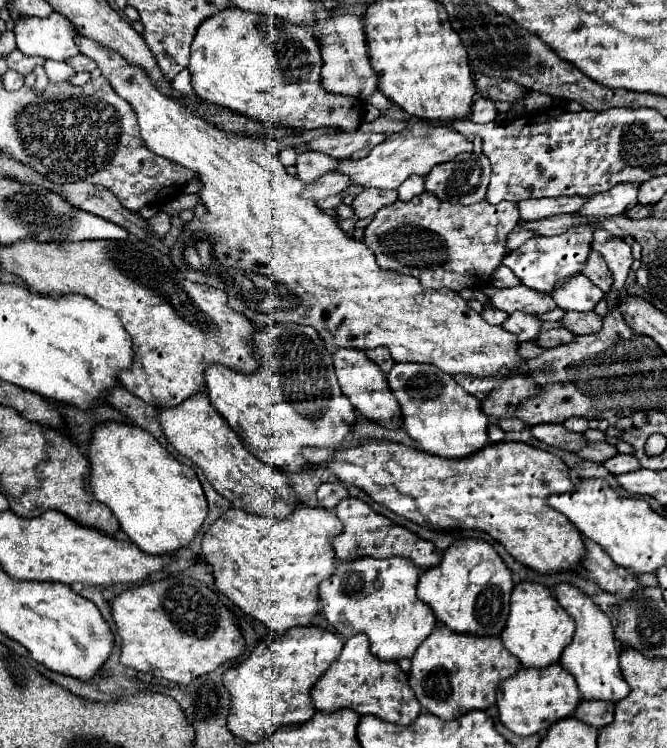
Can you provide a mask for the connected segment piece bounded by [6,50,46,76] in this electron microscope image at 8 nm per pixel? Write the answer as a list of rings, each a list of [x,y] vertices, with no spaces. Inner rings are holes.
[[[14,50],[14,52],[10,52],[10,54],[6,56],[8,68],[10,68],[10,70],[16,70],[16,72],[22,74],[22,76],[30,74],[36,66],[42,66],[44,62],[46,62],[44,58],[30,58],[30,56],[22,54],[20,50]]]

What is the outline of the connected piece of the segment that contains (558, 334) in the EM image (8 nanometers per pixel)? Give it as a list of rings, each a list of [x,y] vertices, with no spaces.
[[[554,328],[554,330],[548,330],[548,332],[540,332],[538,338],[536,338],[536,344],[540,348],[554,348],[554,346],[560,346],[560,344],[566,344],[574,338],[574,334],[566,328]]]

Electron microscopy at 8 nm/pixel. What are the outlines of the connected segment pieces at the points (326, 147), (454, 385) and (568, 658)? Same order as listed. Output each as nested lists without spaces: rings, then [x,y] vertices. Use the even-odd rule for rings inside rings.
[[[344,132],[336,136],[320,136],[310,140],[304,148],[326,152],[332,158],[348,158],[358,150],[372,150],[376,144],[386,140],[384,134],[374,132]]]
[[[394,364],[388,384],[402,408],[404,430],[420,450],[442,458],[466,458],[488,444],[488,416],[478,398],[468,394],[450,374],[430,364]]]
[[[558,584],[554,588],[554,594],[560,602],[560,606],[574,618],[576,622],[576,634],[572,644],[564,650],[560,664],[574,676],[582,696],[586,700],[606,700],[606,702],[620,702],[630,694],[630,686],[622,678],[618,660],[620,660],[620,650],[616,650],[616,638],[610,620],[586,594],[582,594],[576,586],[570,584]]]

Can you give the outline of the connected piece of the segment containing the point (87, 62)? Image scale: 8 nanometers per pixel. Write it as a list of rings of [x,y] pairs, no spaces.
[[[78,54],[74,58],[68,58],[66,64],[70,64],[76,72],[92,72],[96,68],[96,62],[90,60],[90,58],[86,58],[84,54]]]

